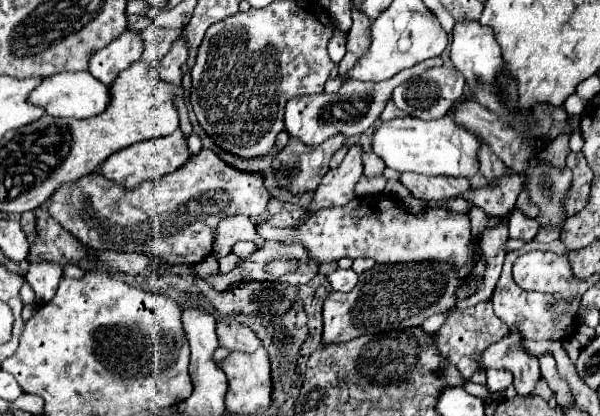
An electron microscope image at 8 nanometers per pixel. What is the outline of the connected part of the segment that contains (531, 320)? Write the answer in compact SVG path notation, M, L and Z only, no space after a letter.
M517 251L507 253L505 257L505 265L501 271L501 279L491 295L491 303L495 307L495 313L501 321L505 321L509 325L509 329L519 329L523 333L523 337L527 339L535 339L535 341L545 341L545 339L553 339L553 341L563 341L567 337L571 337L575 333L575 313L579 307L579 299L571 299L571 303L567 305L561 297L553 297L553 295L543 295L539 297L539 307L537 307L537 291L525 291L521 287L517 287L515 279L511 279L511 267L517 259Z

